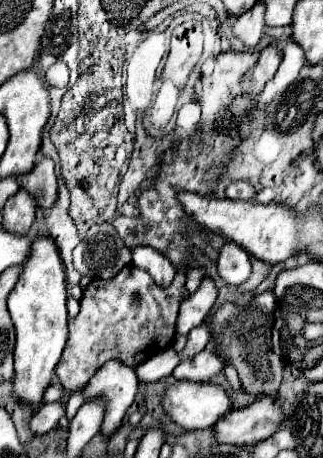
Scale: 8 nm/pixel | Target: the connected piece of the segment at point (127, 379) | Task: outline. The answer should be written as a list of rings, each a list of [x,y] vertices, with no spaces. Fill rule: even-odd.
[[[115,360],[105,362],[85,386],[83,394],[87,402],[95,398],[101,398],[105,402],[105,418],[101,424],[101,434],[105,436],[105,440],[109,440],[121,426],[127,408],[135,400],[137,388],[139,380],[135,376],[135,370]]]

